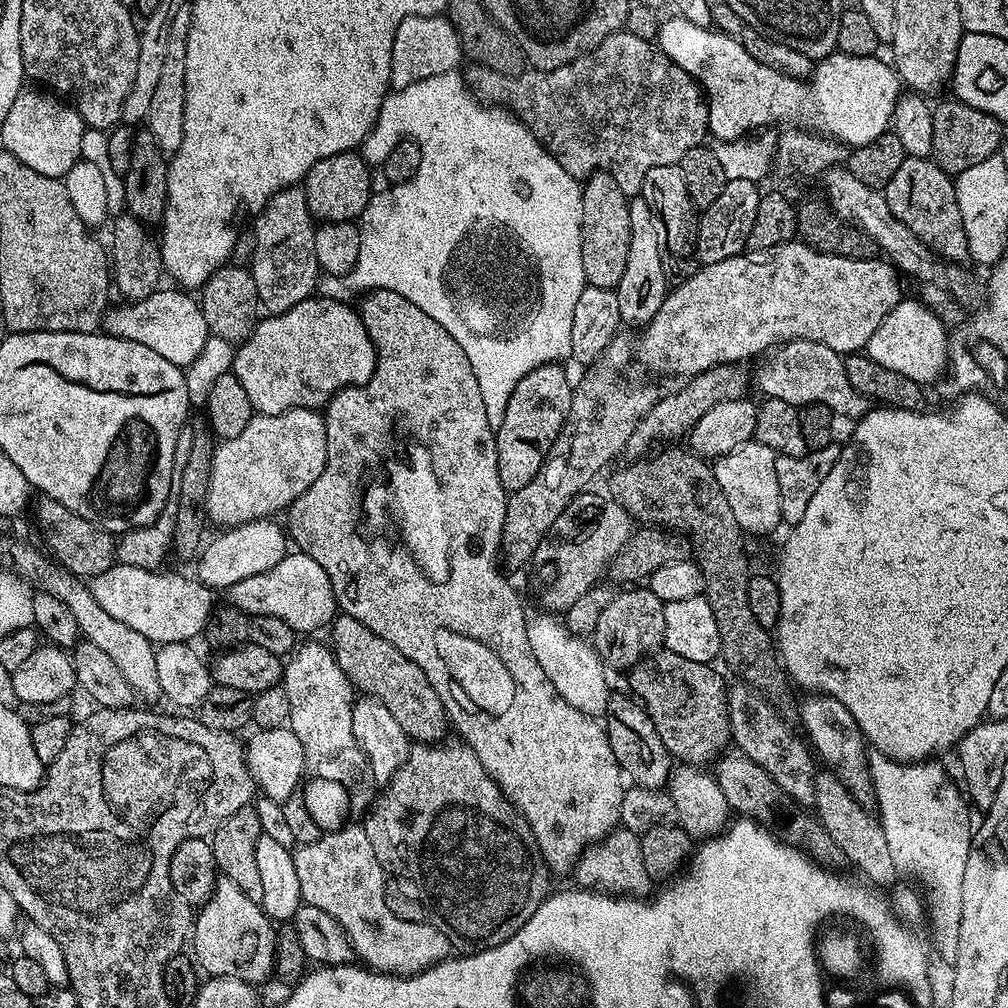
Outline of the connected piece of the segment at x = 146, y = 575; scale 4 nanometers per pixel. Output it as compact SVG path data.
M113 563L89 581L91 594L102 610L118 622L133 627L153 645L189 643L201 635L214 610L212 590L198 579L182 574L164 574L138 566Z

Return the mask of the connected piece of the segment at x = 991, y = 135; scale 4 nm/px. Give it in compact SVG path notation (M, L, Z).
M947 98L932 110L934 122L934 142L932 156L940 169L949 174L959 174L962 170L970 170L970 166L978 166L978 162L986 162L986 158L997 155L1001 145L1005 143L1005 125L998 122L990 114L978 110L961 100Z

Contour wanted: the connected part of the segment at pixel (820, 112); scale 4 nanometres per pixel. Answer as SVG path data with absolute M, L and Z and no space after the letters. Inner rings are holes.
M672 14L669 20L667 17L661 23L658 47L703 88L708 101L708 131L713 137L716 135L715 139L720 142L739 140L749 135L748 128L764 130L776 126L772 124L781 120L781 125L811 130L821 137L840 140L849 149L861 148L866 146L866 142L874 142L874 138L889 131L894 106L902 95L902 81L896 75L895 67L887 59L880 60L879 55L847 56L845 52L837 50L813 67L809 80L787 76L770 66L764 66L758 62L758 58L750 58L744 47L725 32L712 26L703 28L679 14Z

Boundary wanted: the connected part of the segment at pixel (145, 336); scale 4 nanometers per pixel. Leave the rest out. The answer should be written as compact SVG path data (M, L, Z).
M161 287L141 300L121 303L121 308L109 307L104 314L103 331L107 335L117 336L119 340L142 342L142 346L150 346L150 350L162 354L162 358L167 358L169 362L181 366L192 364L210 333L197 297L172 288Z

